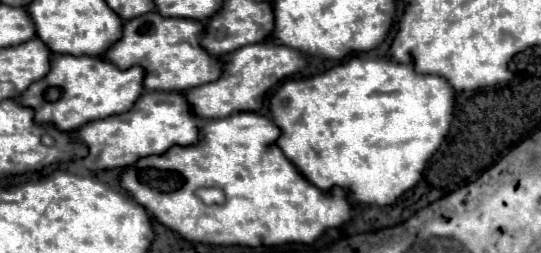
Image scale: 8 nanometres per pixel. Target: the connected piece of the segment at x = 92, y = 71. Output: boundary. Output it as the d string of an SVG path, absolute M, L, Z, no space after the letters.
M54 56L50 62L50 72L28 86L28 90L20 96L20 104L36 108L36 120L40 120L40 124L52 124L62 132L74 132L90 120L128 112L142 94L142 78L144 70L138 66L120 70L114 64L94 56Z

